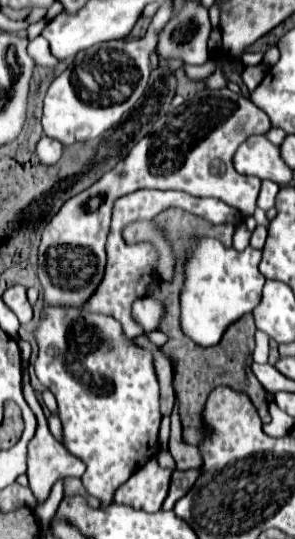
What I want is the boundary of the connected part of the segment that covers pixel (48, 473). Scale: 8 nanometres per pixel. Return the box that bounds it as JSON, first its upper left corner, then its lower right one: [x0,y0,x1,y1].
[23,383,85,503]

